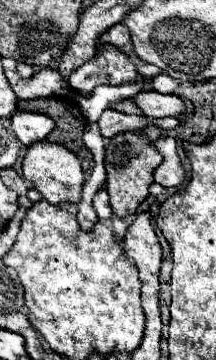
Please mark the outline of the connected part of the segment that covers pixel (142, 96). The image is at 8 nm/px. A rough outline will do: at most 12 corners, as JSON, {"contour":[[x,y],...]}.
{"contour":[[145,90],[135,104],[151,118],[185,116],[175,94]]}

